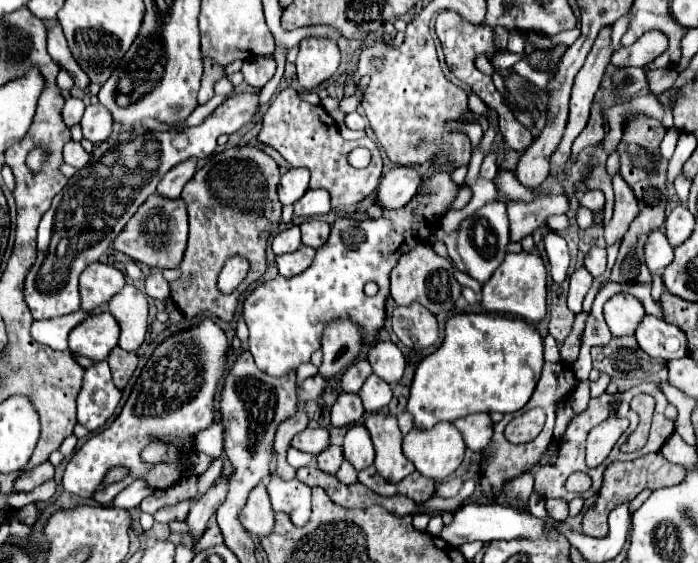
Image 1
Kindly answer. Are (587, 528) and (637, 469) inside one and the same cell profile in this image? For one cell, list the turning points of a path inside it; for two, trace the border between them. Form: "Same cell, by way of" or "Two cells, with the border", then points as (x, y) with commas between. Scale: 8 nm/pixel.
Same cell, by way of (595, 519)

